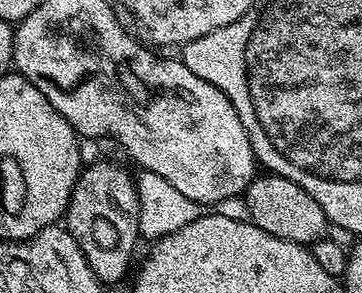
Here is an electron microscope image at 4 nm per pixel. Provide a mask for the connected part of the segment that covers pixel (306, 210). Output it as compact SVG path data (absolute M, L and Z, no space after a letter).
M260 173L248 184L245 197L249 204L251 222L261 232L269 232L269 236L277 236L281 240L295 242L298 246L310 247L318 238L326 238L329 234L329 223L325 216L325 208L301 188L293 180L280 174Z

